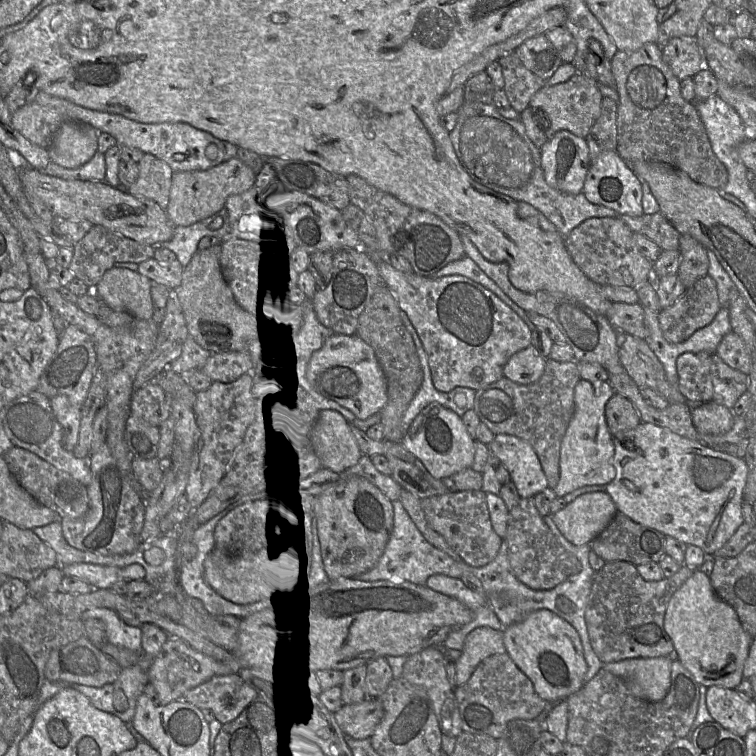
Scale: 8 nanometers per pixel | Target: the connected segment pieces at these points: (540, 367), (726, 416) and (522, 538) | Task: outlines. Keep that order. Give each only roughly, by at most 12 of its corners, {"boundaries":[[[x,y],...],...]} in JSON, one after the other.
{"boundaries":[[[529,345],[508,359],[503,376],[531,384],[546,357]],[[714,400],[691,409],[701,434],[722,435],[735,422],[731,409]],[[533,497],[509,511],[503,540],[515,576],[552,589],[581,570]]]}

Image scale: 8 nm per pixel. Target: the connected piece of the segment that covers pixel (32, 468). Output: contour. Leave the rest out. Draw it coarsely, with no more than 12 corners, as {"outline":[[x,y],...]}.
{"outline":[[36,454],[3,458],[19,485],[60,519],[87,513],[87,487]]}

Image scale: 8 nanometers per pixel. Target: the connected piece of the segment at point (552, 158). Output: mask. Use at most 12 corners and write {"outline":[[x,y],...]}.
{"outline":[[549,136],[540,154],[548,185],[582,192],[590,167],[585,138]]}

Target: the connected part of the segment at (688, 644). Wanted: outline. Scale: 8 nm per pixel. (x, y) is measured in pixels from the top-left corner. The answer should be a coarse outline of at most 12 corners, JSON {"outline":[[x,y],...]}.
{"outline":[[695,570],[664,629],[700,685],[735,689],[753,637]]}

